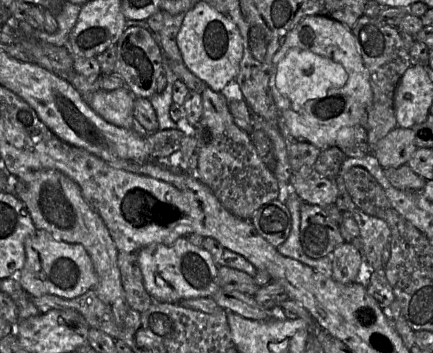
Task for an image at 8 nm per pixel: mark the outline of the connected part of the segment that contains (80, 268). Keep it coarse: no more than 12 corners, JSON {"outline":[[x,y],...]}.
{"outline":[[36,229],[17,281],[72,299],[98,278],[81,244]]}

